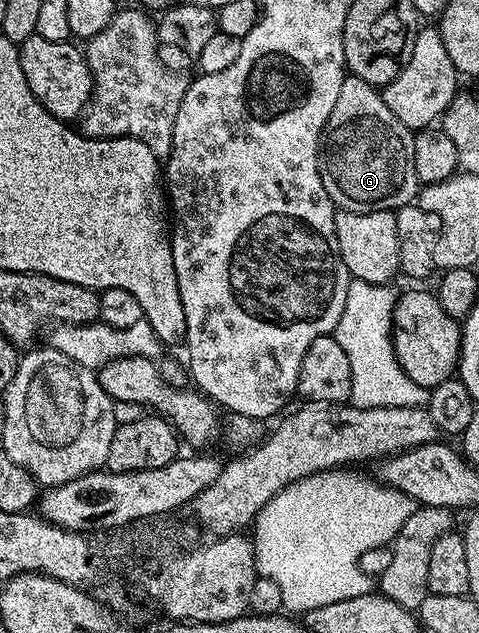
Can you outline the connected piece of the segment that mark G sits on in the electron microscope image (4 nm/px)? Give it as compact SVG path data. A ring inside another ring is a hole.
M351 75L345 76L342 91L330 119L320 134L320 178L337 210L398 210L417 200L422 188L414 171L414 133L386 107L381 90Z

